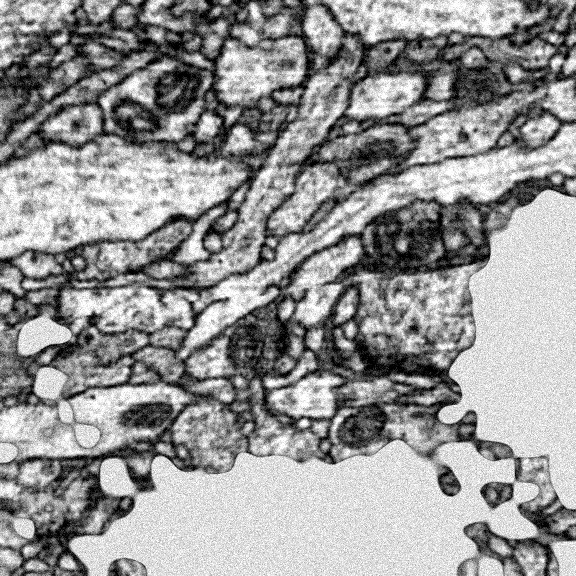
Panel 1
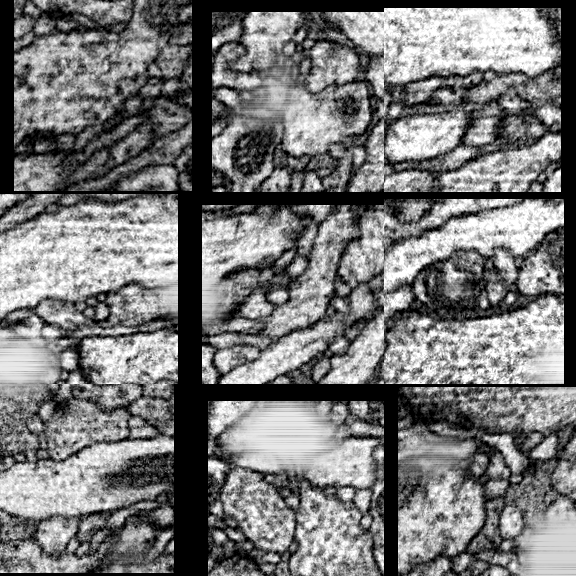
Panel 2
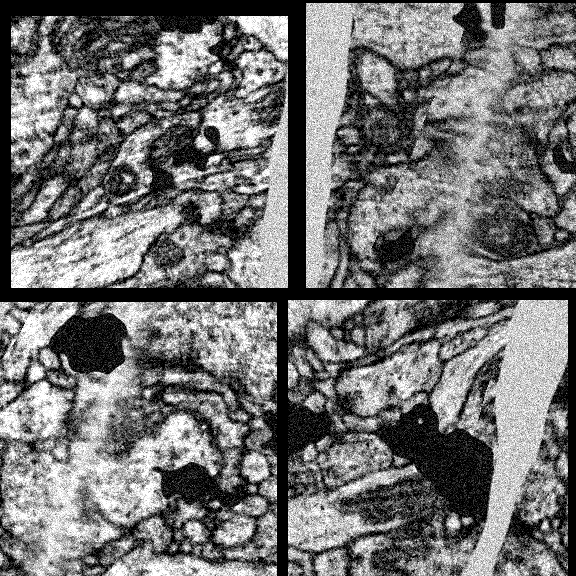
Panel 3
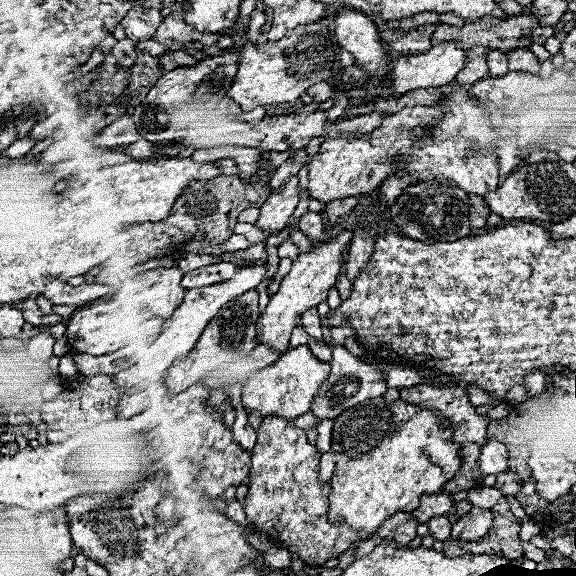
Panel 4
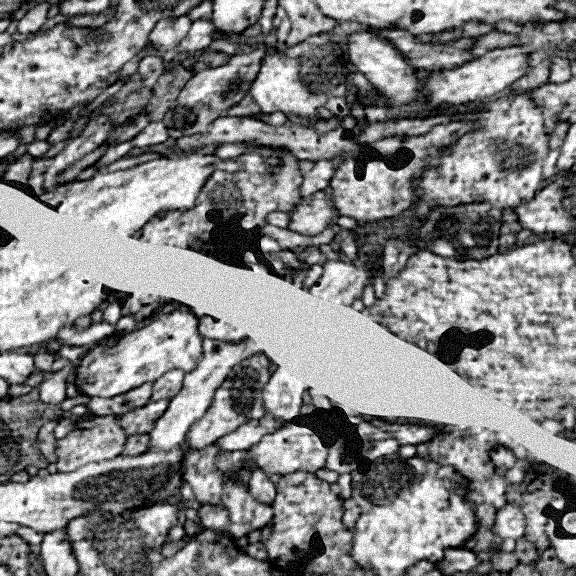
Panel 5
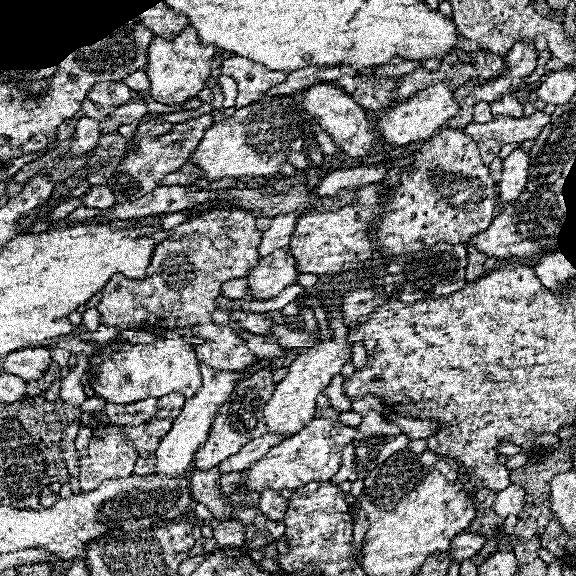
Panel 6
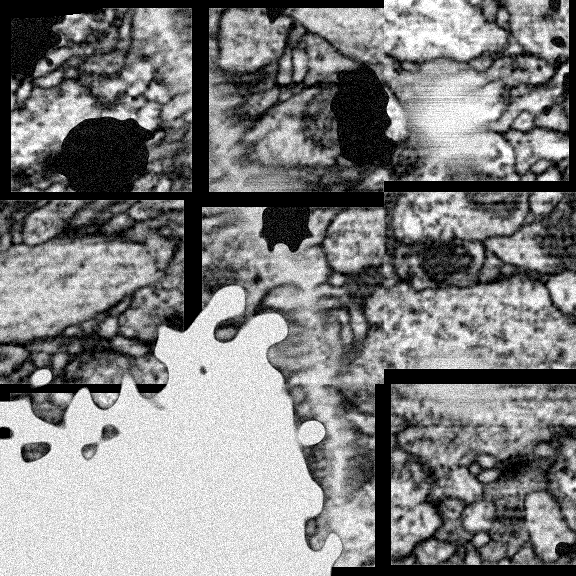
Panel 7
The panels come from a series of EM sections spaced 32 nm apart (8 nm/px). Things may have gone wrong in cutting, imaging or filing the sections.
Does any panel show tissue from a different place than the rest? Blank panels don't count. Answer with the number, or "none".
none

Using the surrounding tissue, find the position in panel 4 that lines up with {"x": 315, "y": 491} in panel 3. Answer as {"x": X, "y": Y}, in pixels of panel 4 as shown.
{"x": 38, "y": 446}

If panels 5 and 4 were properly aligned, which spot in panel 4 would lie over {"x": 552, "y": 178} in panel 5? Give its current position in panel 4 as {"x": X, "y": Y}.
{"x": 513, "y": 168}

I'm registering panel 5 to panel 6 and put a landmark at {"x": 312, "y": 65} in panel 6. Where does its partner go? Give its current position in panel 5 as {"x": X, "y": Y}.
{"x": 363, "y": 20}

